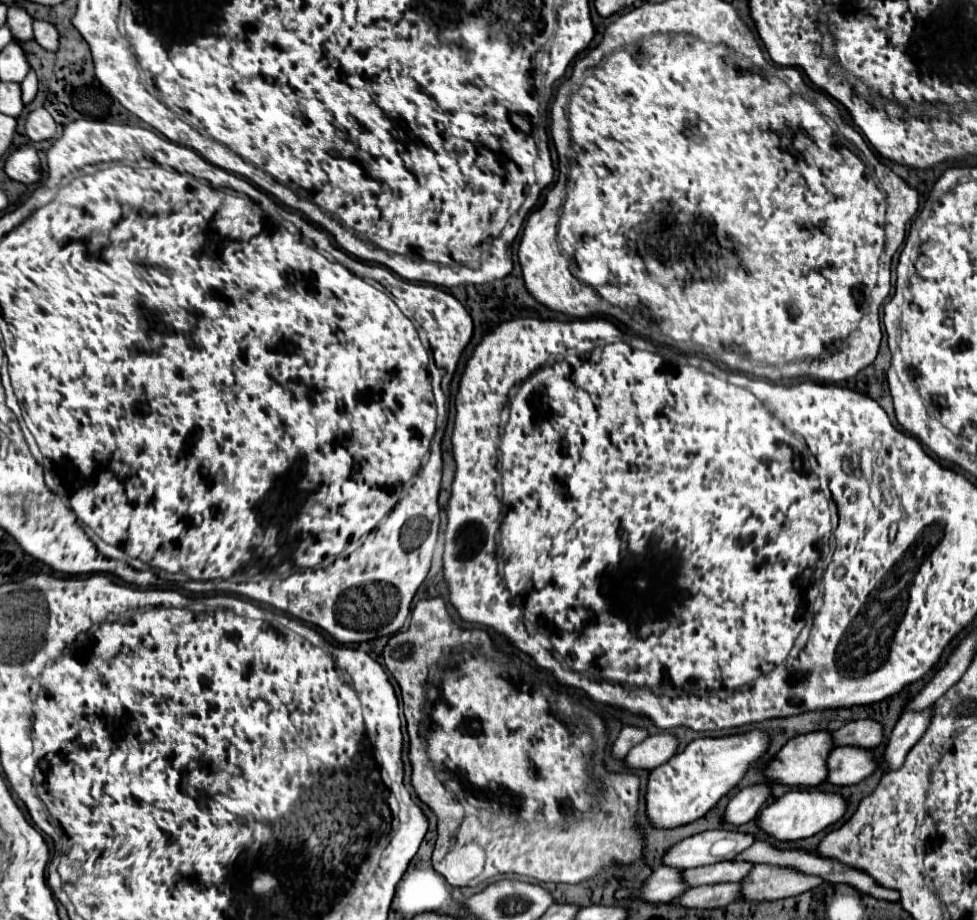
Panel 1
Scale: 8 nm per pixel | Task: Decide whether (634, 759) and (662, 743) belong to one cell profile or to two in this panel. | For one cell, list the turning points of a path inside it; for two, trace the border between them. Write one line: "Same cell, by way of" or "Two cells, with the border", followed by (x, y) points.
Same cell, by way of (655, 754)

